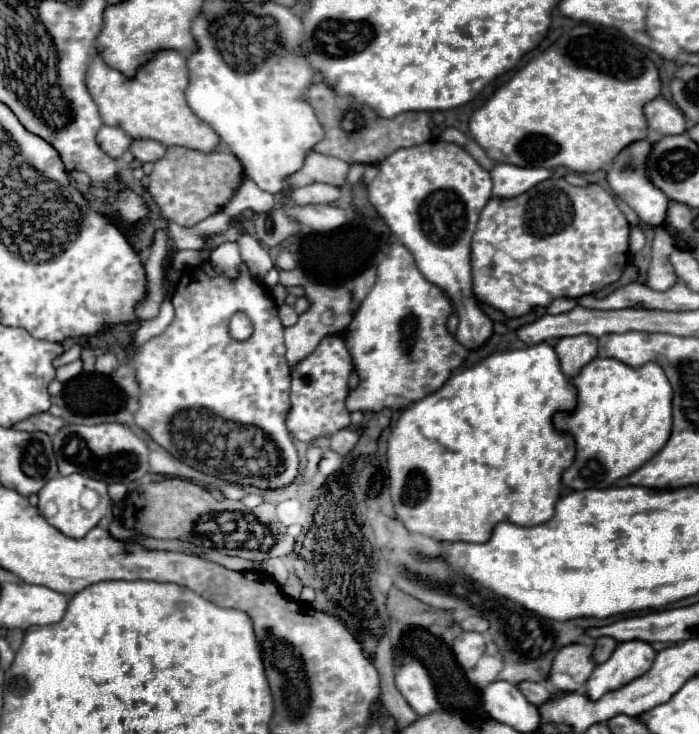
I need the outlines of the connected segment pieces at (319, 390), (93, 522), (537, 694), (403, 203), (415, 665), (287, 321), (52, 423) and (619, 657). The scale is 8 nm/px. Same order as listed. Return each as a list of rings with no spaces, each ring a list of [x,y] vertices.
[[[326,337],[322,339],[322,343],[314,349],[312,355],[308,355],[304,361],[300,361],[294,371],[292,371],[292,393],[290,393],[290,411],[286,417],[286,427],[292,433],[292,437],[296,437],[298,441],[306,441],[310,443],[316,437],[324,437],[324,435],[334,435],[336,431],[344,429],[350,425],[350,413],[344,407],[344,399],[348,397],[348,379],[352,373],[352,359],[350,353],[344,345],[342,337]]]
[[[78,473],[66,477],[54,477],[50,479],[50,483],[46,483],[46,487],[42,487],[42,491],[38,491],[38,513],[60,533],[74,539],[80,539],[90,529],[94,529],[100,523],[100,519],[110,511],[110,507],[112,503],[108,497],[106,483]]]
[[[524,681],[518,687],[526,695],[526,699],[530,703],[534,703],[534,705],[542,705],[542,703],[546,703],[546,701],[550,701],[554,697],[542,683],[528,683],[528,681]]]
[[[428,141],[416,147],[394,151],[378,165],[378,175],[368,185],[368,199],[374,205],[376,213],[384,219],[384,223],[398,237],[398,241],[414,255],[414,261],[422,271],[422,275],[430,283],[444,289],[448,297],[454,301],[460,319],[454,339],[468,349],[480,347],[492,335],[492,321],[480,311],[476,299],[472,297],[474,293],[472,293],[472,269],[470,269],[470,239],[476,231],[478,215],[490,197],[492,197],[490,173],[482,169],[476,163],[476,159],[468,155],[460,145],[444,141]]]
[[[408,661],[408,663],[400,665],[394,683],[396,683],[398,691],[402,693],[402,697],[410,703],[410,707],[420,717],[438,713],[442,709],[438,699],[436,699],[430,677],[418,661]]]
[[[280,305],[280,307],[278,307],[278,313],[280,313],[280,321],[282,321],[282,325],[284,325],[284,327],[294,325],[294,323],[296,323],[296,319],[298,319],[296,311],[294,311],[290,305]]]
[[[42,413],[42,415],[32,415],[30,419],[24,419],[22,423],[16,423],[16,429],[22,431],[44,431],[48,435],[54,435],[58,429],[62,429],[66,423],[62,421],[62,417],[52,417],[50,413]]]
[[[626,641],[614,649],[614,655],[606,663],[594,667],[586,681],[584,695],[598,701],[604,693],[616,691],[636,677],[644,675],[656,657],[656,651],[644,641]]]

